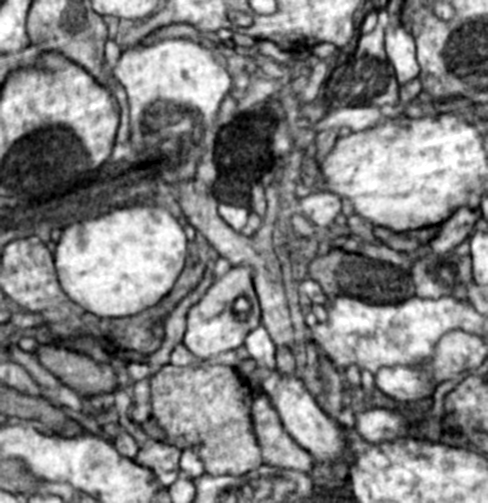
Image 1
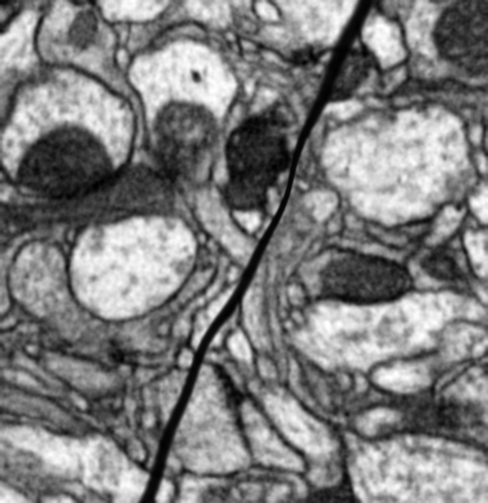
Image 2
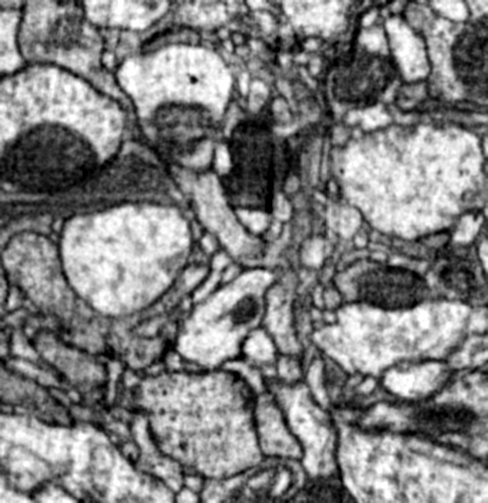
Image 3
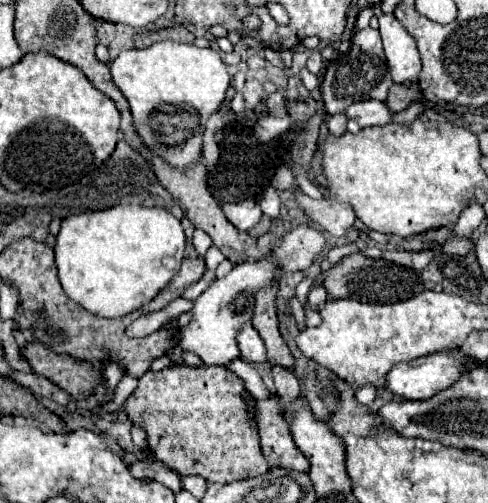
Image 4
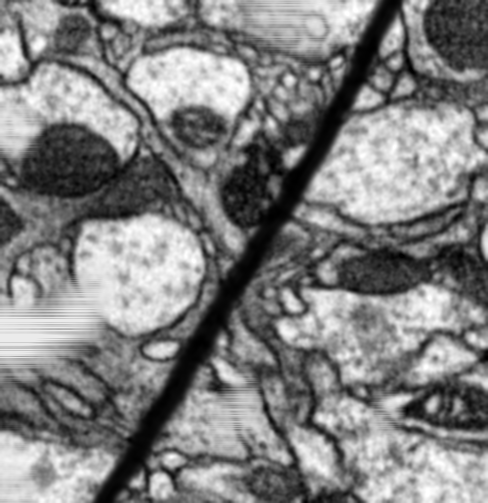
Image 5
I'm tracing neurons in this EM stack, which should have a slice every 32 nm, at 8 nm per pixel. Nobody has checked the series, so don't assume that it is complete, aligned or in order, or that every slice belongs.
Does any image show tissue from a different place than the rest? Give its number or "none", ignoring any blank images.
none

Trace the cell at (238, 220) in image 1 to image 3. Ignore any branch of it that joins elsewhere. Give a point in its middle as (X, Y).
(257, 221)

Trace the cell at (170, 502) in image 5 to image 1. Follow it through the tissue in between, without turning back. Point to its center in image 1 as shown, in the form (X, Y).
(182, 491)

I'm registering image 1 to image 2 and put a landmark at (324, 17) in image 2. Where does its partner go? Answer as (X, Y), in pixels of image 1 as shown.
(320, 9)

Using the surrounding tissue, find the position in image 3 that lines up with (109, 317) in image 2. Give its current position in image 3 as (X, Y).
(101, 309)

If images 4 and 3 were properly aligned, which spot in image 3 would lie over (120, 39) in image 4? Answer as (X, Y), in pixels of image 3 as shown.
(125, 43)

